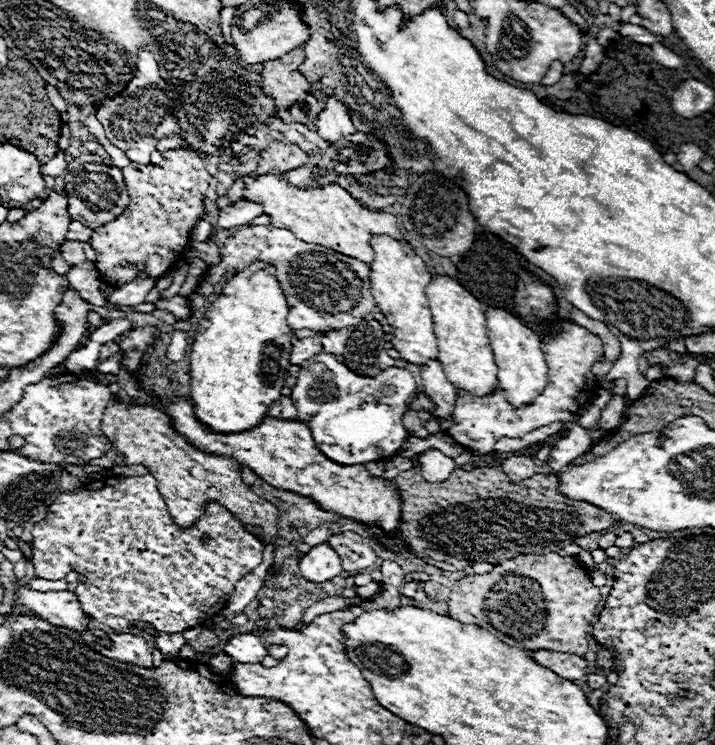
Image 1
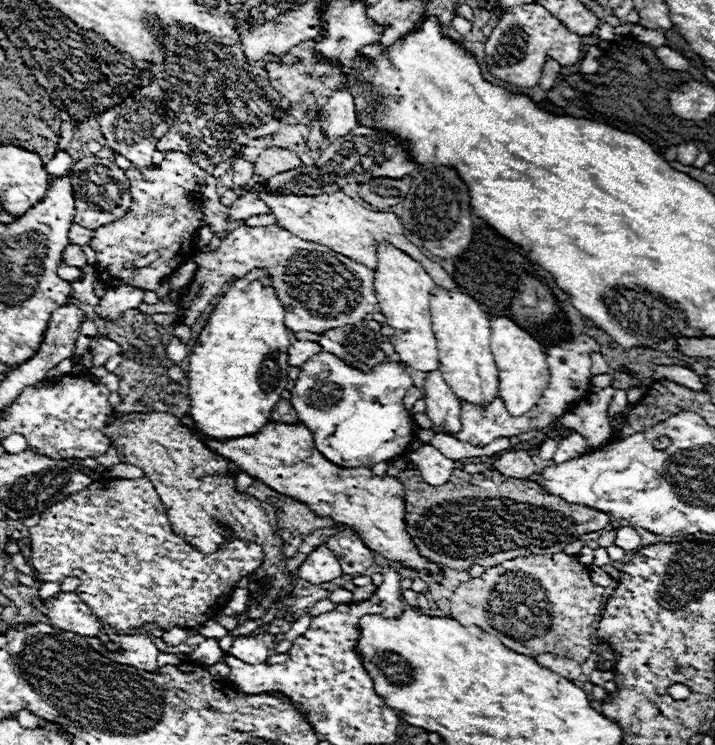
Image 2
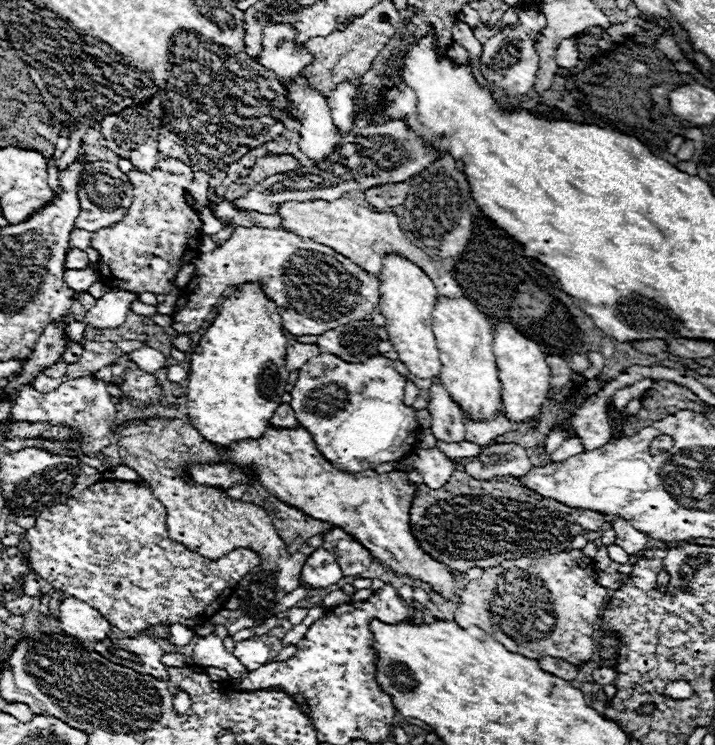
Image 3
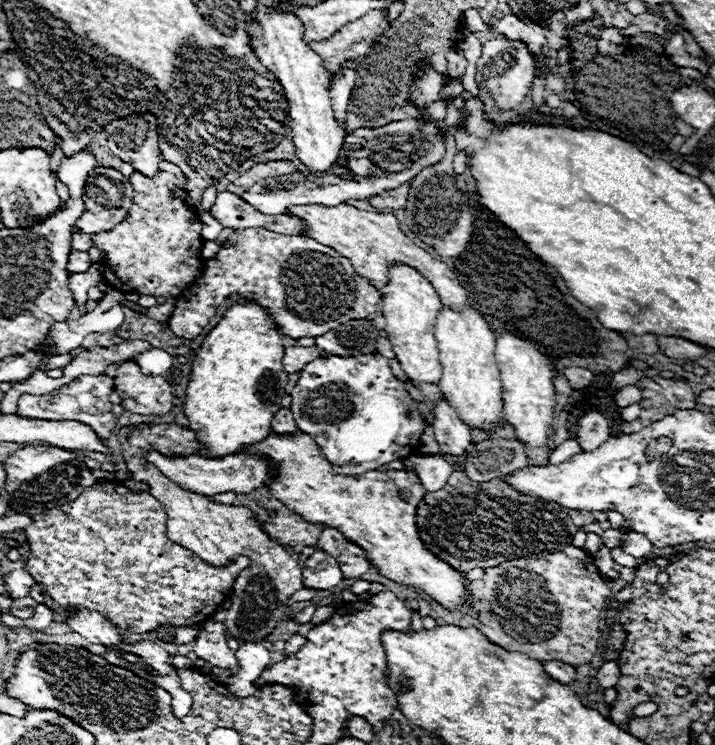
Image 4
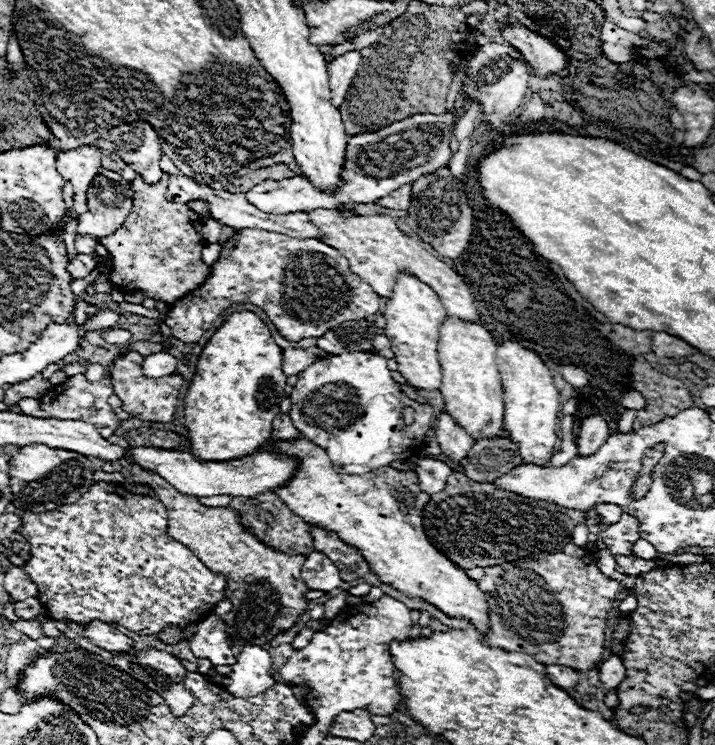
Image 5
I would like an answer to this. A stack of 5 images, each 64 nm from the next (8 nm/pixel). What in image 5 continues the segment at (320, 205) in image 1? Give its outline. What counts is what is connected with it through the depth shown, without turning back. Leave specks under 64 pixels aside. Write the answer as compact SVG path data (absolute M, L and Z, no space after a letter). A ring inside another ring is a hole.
M312 210L308 212L308 218L320 230L320 240L340 250L340 254L348 258L350 268L364 282L368 282L382 298L390 296L398 272L406 270L410 274L416 274L422 282L426 282L428 286L432 286L432 290L436 290L448 316L462 318L464 322L480 320L474 308L474 298L470 294L470 288L462 282L462 276L454 268L446 266L442 260L426 252L416 240L400 232L390 216L378 216L378 214L358 216L352 210Z

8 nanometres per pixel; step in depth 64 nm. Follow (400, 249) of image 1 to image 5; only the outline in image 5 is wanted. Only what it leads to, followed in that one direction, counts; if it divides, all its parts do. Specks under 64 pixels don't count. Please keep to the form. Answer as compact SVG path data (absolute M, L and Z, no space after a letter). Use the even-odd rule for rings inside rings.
M400 272L394 284L392 296L386 302L386 336L392 342L394 360L398 362L398 372L414 386L424 390L438 390L442 380L442 368L438 362L438 326L444 320L446 312L436 296L436 292L420 282L408 272Z

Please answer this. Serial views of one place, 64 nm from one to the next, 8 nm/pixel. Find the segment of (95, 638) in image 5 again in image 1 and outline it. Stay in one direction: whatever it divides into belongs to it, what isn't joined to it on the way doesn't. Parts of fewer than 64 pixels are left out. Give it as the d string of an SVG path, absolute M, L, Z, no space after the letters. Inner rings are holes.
M18 588L16 596L34 614L40 614L44 620L52 622L54 626L64 626L76 632L88 628L88 616L80 610L80 602L68 590L40 592L30 588Z

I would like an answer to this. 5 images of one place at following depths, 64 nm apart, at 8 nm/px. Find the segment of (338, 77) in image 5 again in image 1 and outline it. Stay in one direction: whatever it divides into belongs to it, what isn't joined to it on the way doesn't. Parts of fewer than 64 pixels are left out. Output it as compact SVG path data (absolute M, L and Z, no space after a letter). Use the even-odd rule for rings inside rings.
M328 98L326 104L324 104L324 110L320 112L320 116L316 118L314 122L316 126L316 132L322 140L326 142L338 142L340 138L356 132L356 128L352 126L350 122L350 116L348 116L348 108L338 102L336 98Z

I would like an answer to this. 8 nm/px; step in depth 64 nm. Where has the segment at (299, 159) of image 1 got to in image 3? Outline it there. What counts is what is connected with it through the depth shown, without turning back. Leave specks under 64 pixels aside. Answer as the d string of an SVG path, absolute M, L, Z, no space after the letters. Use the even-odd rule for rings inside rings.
M270 154L270 156L262 156L256 160L256 164L252 166L252 172L248 178L242 178L238 184L256 184L272 174L280 174L280 172L290 172L294 168L298 168L300 162L290 156L290 154Z

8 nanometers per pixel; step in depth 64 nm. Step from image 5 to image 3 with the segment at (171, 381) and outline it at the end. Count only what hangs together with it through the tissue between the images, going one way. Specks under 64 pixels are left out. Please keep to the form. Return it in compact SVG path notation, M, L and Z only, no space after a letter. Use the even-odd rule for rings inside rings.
M128 370L124 376L122 376L124 384L122 384L122 390L134 398L134 404L136 406L144 406L146 402L154 400L154 402L160 402L160 388L156 386L156 378L152 374L144 374L142 370Z

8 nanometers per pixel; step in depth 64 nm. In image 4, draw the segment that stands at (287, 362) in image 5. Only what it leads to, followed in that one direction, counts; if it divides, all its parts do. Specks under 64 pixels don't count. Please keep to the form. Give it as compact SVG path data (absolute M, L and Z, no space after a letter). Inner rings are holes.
M290 346L284 350L284 370L290 372L300 372L304 368L304 364L308 364L310 360L318 358L322 354L322 350L318 346Z

